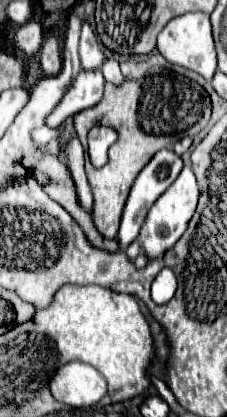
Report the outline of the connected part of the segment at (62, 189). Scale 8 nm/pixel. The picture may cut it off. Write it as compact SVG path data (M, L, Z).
M42 158L34 172L44 172L50 178L50 186L44 188L46 194L50 198L54 198L58 204L62 204L72 214L72 218L82 226L84 234L90 238L90 242L94 246L98 246L102 250L108 250L108 252L118 250L118 240L108 240L102 234L98 234L98 230L94 228L92 212L86 212L80 206L74 178L72 178L72 174L70 174L64 160L60 160L60 158Z

